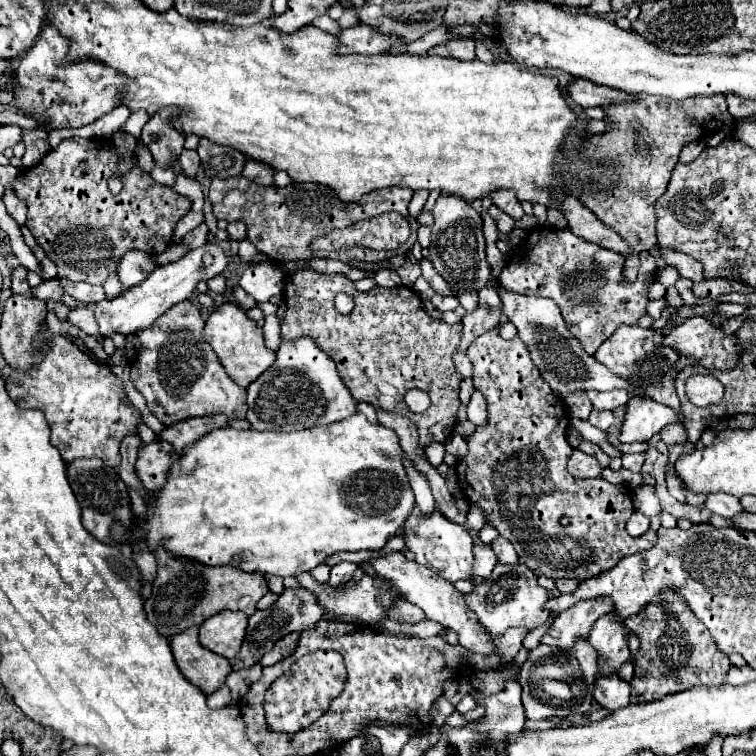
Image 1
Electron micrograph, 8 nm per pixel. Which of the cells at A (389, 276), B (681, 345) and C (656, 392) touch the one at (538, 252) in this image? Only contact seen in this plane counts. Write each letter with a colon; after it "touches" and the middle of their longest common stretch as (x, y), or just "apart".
A: apart
B: apart
C: touches (611, 335)

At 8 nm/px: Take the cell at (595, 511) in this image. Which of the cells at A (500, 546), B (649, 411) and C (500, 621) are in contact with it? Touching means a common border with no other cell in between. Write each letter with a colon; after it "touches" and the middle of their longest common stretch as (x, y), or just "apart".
A: touches (512, 545)
B: apart
C: touches (529, 569)

